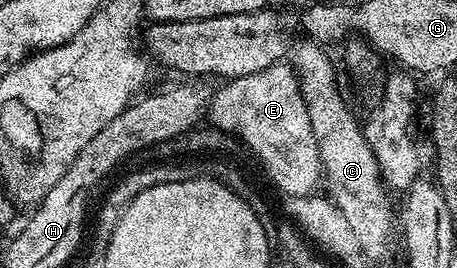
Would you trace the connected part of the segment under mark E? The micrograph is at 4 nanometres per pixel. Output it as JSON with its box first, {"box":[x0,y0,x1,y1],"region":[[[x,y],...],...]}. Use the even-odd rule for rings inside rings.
{"box":[207,64,323,194],"region":[[[278,64],[263,68],[251,76],[230,78],[224,83],[221,91],[209,99],[207,118],[216,129],[228,136],[238,134],[253,149],[253,154],[262,162],[265,171],[272,171],[273,178],[284,186],[285,190],[301,194],[302,191],[314,193],[323,178],[321,157],[315,144],[315,132],[311,132],[311,116],[307,116],[307,104],[303,100],[301,84],[297,81],[297,72],[289,64]]]}

